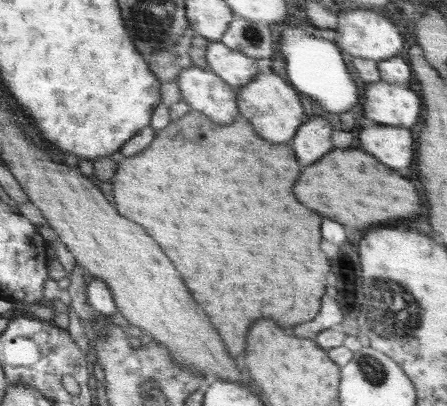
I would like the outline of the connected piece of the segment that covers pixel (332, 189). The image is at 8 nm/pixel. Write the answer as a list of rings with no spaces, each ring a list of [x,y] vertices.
[[[333,149],[329,157],[321,157],[321,161],[305,167],[301,185],[297,185],[297,197],[301,197],[309,209],[317,209],[319,213],[325,213],[325,217],[351,227],[405,221],[421,203],[419,191],[409,179],[397,175],[361,149]]]

